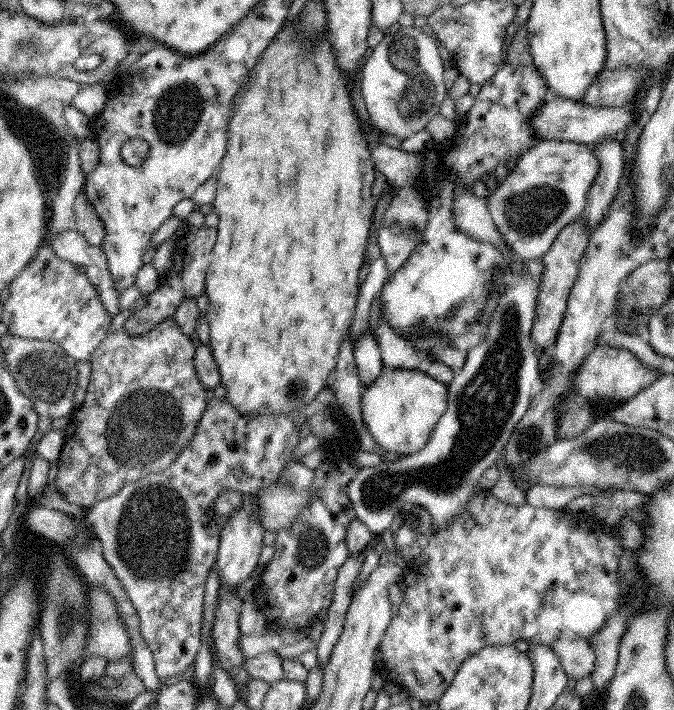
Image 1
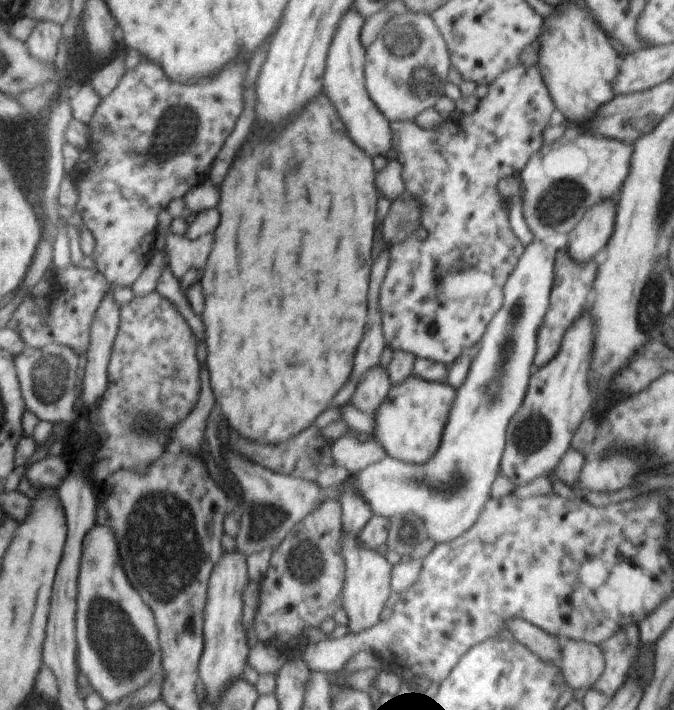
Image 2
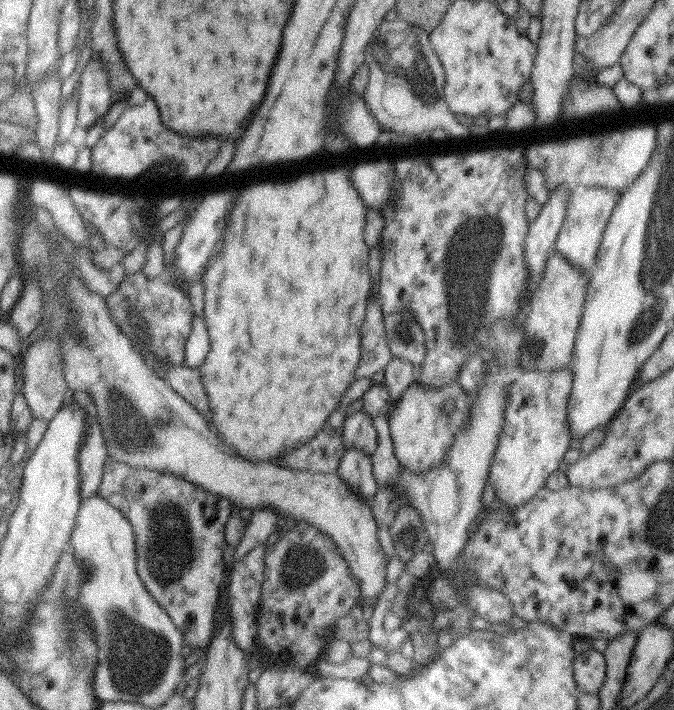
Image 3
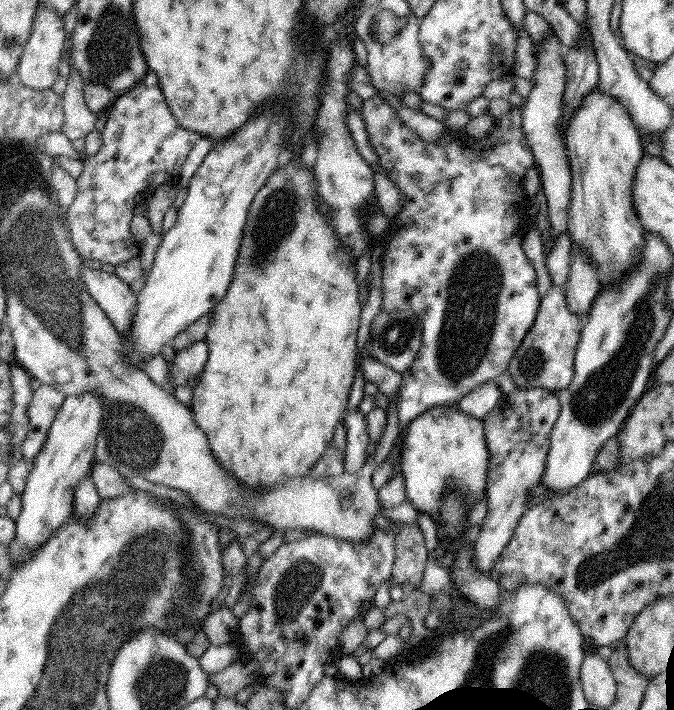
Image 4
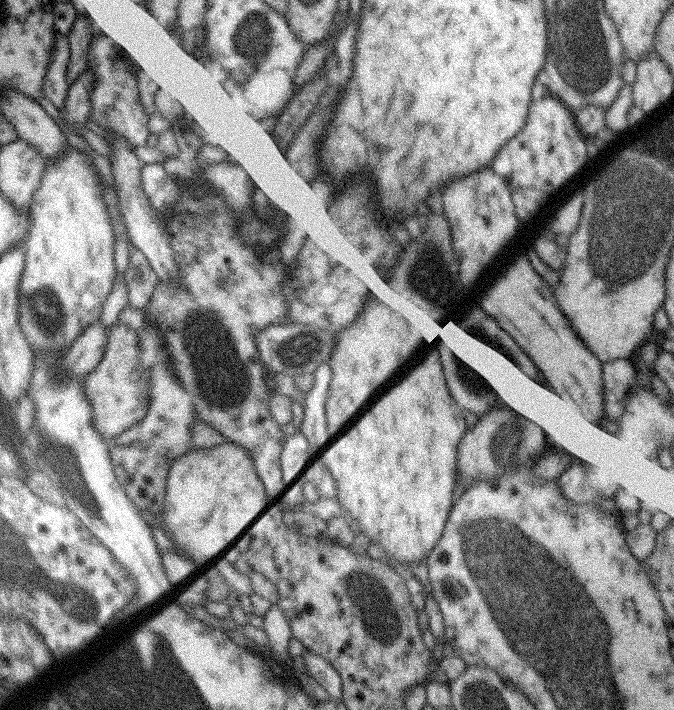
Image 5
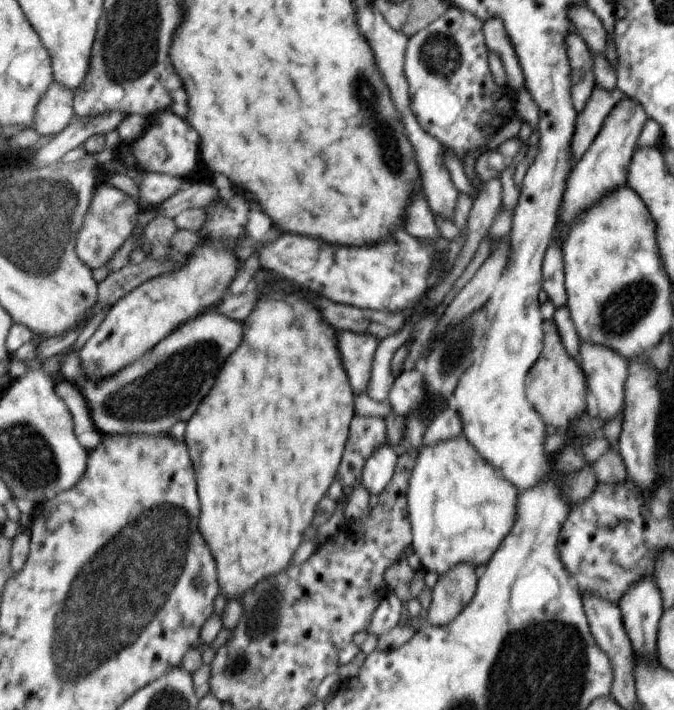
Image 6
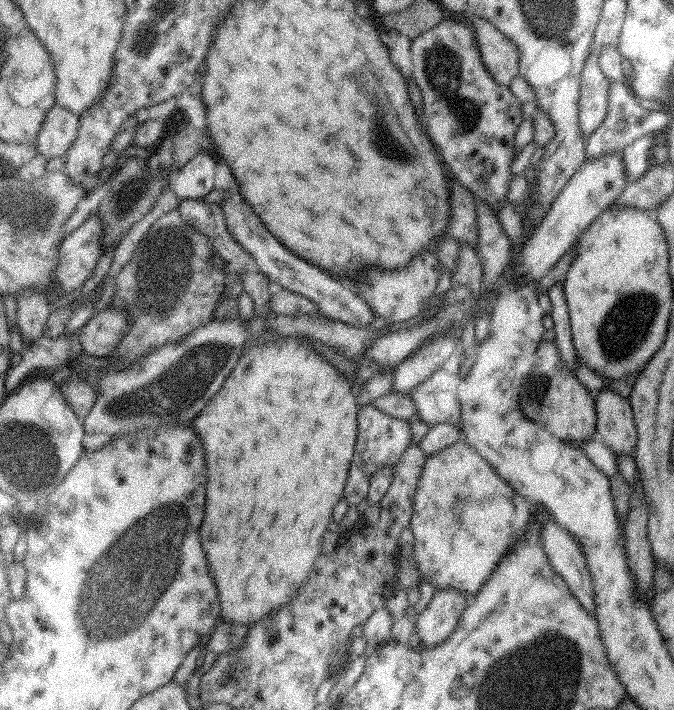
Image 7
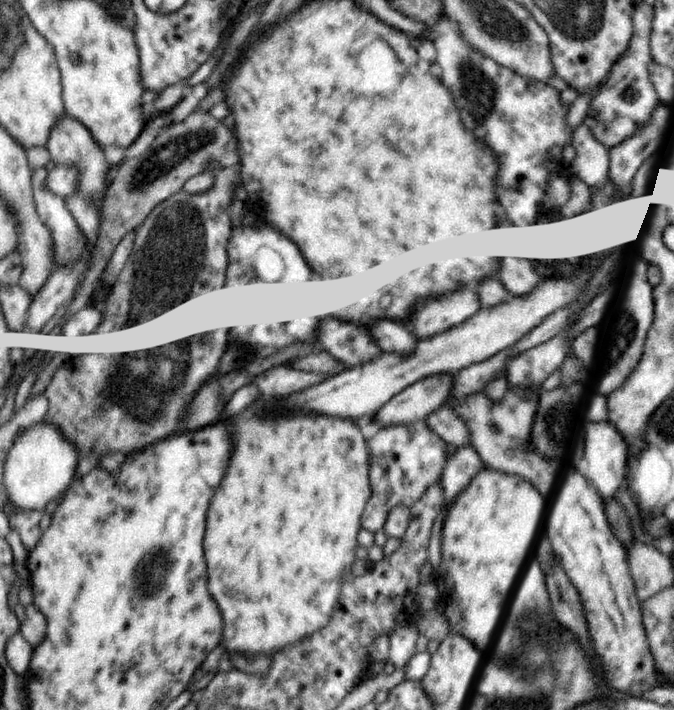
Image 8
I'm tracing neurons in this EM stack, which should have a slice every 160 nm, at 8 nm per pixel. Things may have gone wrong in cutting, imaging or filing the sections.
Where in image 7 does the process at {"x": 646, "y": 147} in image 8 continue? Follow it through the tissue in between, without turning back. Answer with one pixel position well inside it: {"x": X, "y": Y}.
{"x": 626, "y": 121}

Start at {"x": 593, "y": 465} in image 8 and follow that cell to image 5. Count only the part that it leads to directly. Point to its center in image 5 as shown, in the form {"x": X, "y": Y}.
{"x": 85, "y": 353}

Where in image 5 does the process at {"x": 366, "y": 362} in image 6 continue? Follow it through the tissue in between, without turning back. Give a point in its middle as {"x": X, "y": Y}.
{"x": 313, "y": 430}

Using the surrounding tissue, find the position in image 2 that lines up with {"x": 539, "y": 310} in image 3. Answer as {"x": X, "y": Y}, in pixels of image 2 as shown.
{"x": 540, "y": 322}

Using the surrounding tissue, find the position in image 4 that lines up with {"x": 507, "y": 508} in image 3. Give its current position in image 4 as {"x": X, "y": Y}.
{"x": 507, "y": 511}

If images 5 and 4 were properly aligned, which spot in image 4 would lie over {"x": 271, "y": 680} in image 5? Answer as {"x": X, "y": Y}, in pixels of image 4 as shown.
{"x": 386, "y": 675}

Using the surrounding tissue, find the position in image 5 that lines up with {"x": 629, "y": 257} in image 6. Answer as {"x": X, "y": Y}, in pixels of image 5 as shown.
{"x": 48, "y": 269}

